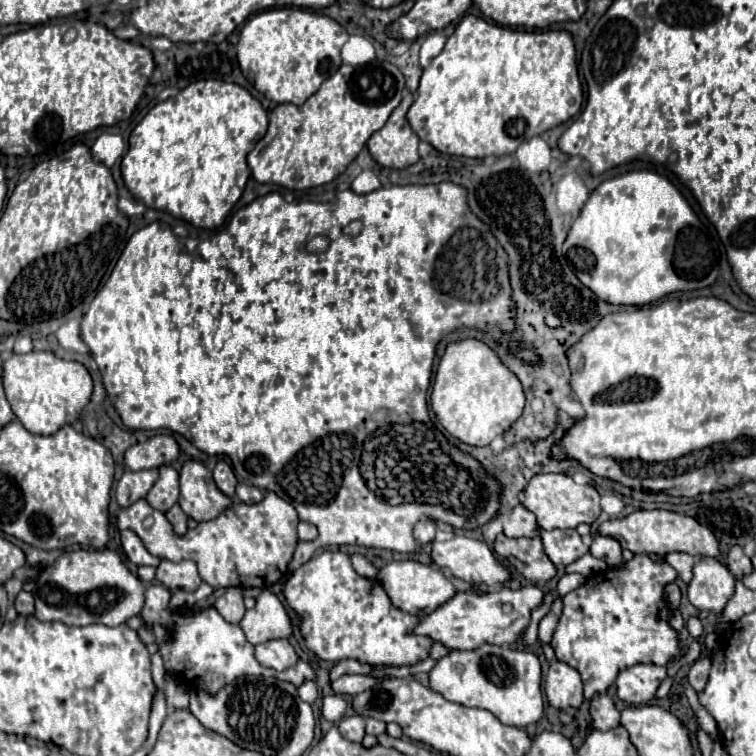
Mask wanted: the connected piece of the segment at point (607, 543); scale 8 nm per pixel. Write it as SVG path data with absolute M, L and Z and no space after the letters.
M596 535L594 543L590 547L590 553L602 561L608 563L608 567L620 567L624 563L622 559L622 547L616 539L612 537L604 537L604 535Z

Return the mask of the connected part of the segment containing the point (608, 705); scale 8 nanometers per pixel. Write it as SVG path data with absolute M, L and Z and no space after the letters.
M596 695L590 703L590 715L594 729L610 731L620 725L620 713L614 707L614 701L608 695Z

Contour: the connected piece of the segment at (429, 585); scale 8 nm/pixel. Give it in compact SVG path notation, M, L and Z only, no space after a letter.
M390 561L380 569L378 581L384 585L388 597L398 609L412 615L420 615L420 617L430 615L434 609L438 609L448 599L452 599L456 593L452 581L442 571L430 565L424 565L420 561Z

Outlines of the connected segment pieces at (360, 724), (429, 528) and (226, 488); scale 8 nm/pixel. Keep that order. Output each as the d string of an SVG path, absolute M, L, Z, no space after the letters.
M360 715L344 717L338 723L338 729L340 729L342 737L348 739L348 741L362 741L362 737L364 737L364 717L360 717Z
M420 519L414 525L414 537L418 543L428 545L434 541L434 533L436 533L436 523L432 519Z
M218 461L214 467L214 481L218 485L218 489L222 493L226 493L228 497L234 497L234 489L236 489L236 477L234 471L230 469L230 465L226 461Z

